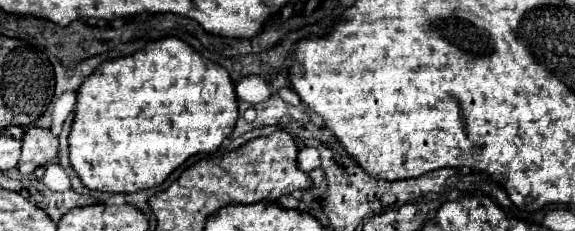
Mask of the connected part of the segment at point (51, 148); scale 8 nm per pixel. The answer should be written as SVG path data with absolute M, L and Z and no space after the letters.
M30 127L22 139L22 161L30 161L34 165L54 163L58 157L58 139L40 127Z

